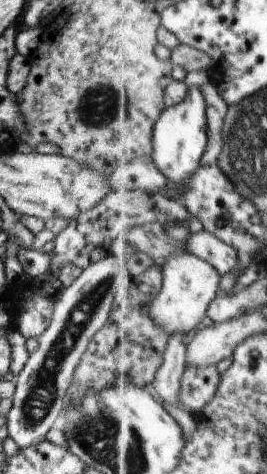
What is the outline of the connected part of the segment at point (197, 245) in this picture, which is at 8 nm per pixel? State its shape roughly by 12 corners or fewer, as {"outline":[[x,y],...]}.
{"outline":[[205,228],[184,242],[223,278],[241,268],[239,251]]}

